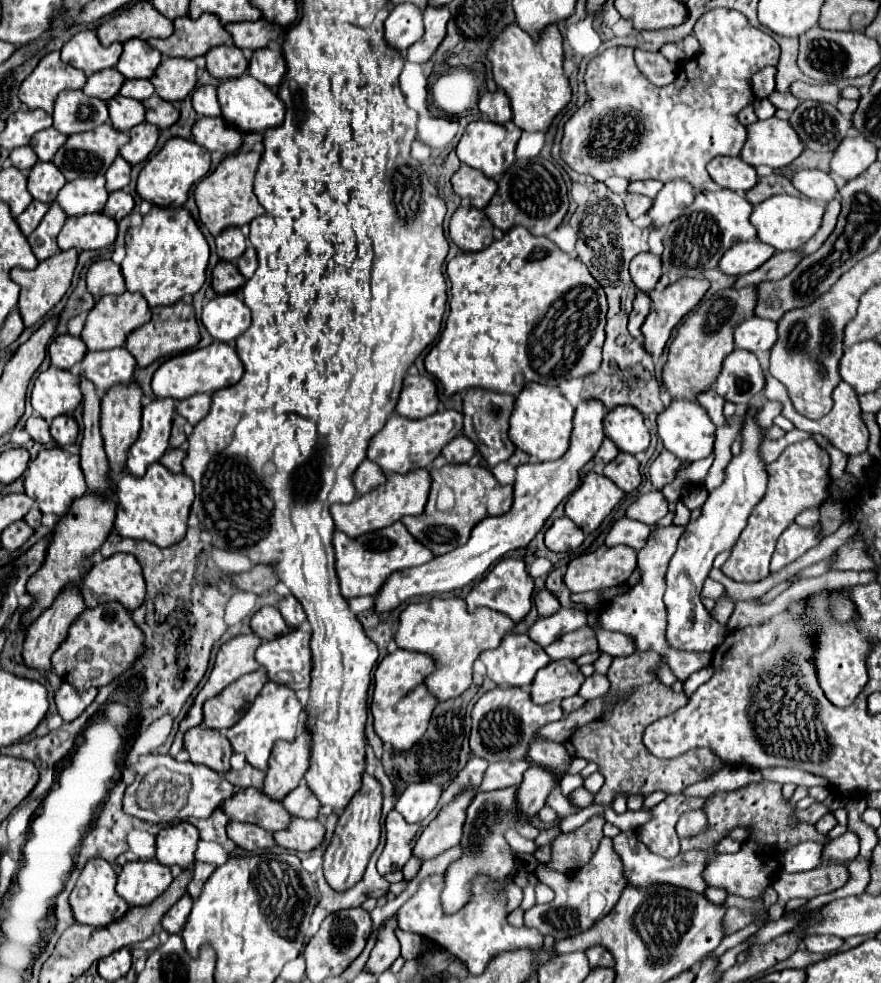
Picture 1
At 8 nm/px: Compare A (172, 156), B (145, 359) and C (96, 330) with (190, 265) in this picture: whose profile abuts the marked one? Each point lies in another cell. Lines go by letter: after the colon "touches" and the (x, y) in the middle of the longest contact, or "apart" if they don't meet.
A: touches (167, 207)
B: touches (167, 304)
C: touches (141, 295)

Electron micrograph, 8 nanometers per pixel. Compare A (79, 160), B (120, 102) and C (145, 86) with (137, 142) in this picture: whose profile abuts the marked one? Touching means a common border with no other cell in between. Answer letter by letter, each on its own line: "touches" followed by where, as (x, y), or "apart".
A: touches (124, 143)
B: touches (135, 126)
C: apart

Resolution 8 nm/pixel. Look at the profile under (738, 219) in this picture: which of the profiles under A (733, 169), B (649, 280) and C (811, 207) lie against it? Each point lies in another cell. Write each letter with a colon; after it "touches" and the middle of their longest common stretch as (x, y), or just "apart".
A: touches (730, 189)
B: touches (661, 263)
C: touches (752, 223)

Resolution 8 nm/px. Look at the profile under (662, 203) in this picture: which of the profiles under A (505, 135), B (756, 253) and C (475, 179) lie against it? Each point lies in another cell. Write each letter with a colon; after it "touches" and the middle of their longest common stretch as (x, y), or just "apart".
A: apart
B: apart
C: apart

